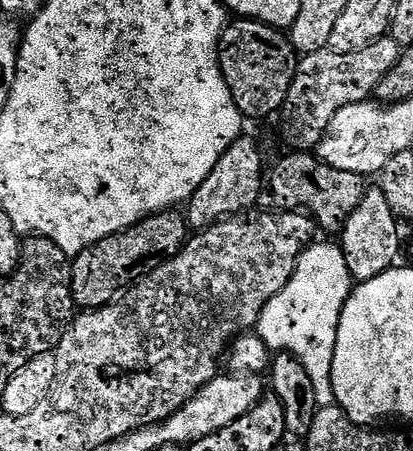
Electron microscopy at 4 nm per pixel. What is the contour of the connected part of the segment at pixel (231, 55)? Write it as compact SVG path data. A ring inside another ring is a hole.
M234 18L221 34L219 58L221 72L227 81L227 89L231 89L231 97L246 120L265 119L268 115L276 116L280 112L291 89L291 81L297 72L299 56L293 50L292 43L278 28L268 27L266 23L259 23L256 19Z

